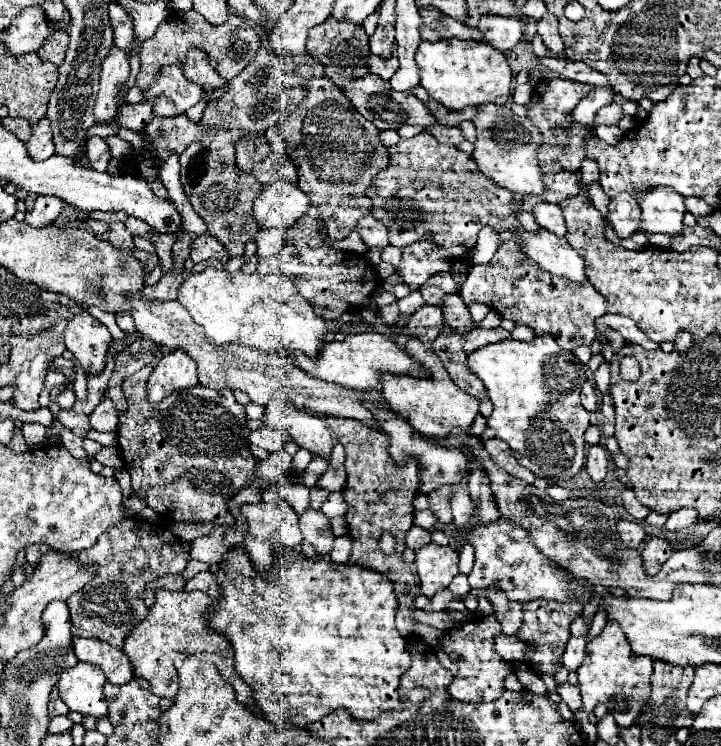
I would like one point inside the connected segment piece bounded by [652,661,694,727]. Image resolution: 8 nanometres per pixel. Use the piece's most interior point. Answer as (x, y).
(668, 680)

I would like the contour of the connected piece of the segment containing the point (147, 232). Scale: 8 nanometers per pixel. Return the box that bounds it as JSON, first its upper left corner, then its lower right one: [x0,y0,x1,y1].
[126,217,158,239]

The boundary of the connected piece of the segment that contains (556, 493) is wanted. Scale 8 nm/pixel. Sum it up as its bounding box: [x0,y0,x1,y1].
[546,485,578,503]

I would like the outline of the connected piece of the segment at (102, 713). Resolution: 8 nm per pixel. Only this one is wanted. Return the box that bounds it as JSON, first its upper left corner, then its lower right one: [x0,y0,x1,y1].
[58,663,108,719]

